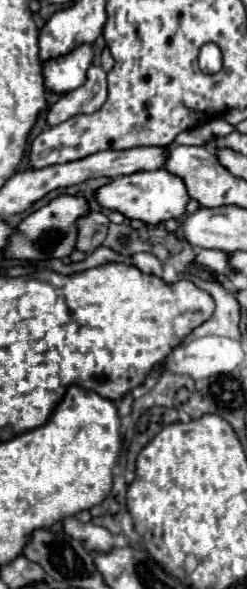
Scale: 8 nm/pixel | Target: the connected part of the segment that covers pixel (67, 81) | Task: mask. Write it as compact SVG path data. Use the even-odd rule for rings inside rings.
M90 44L74 48L70 54L44 62L44 84L54 92L70 92L86 82L86 70L92 66L94 50Z

